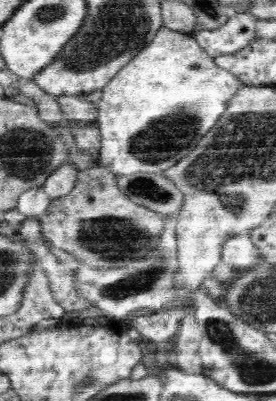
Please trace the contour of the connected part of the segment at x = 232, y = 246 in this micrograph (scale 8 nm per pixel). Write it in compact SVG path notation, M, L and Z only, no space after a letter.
M248 231L231 235L223 243L220 262L232 266L237 273L250 269L259 258L259 249L253 244Z

